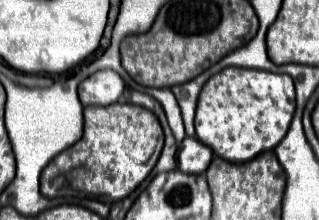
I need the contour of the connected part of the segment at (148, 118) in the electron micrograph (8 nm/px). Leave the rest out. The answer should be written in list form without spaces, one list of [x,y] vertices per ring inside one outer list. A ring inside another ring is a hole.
[[[120,102],[112,106],[86,106],[82,138],[44,168],[40,190],[48,198],[82,190],[94,196],[108,196],[110,202],[118,202],[152,172],[162,146],[162,126],[150,110]]]

